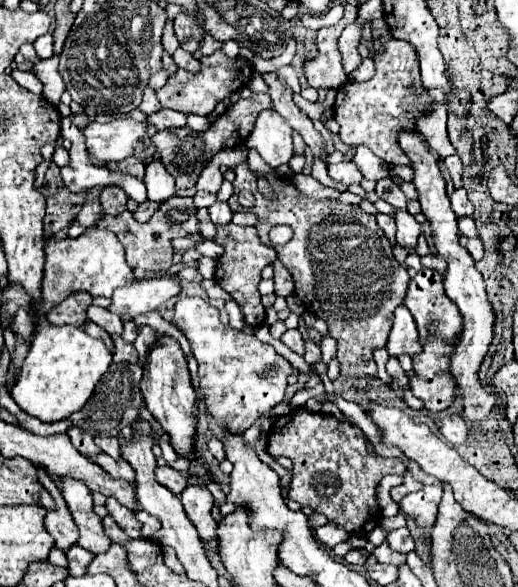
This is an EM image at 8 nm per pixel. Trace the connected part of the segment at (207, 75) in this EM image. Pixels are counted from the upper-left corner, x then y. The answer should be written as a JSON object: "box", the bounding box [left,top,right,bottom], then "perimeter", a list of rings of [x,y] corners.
{"box":[157,52,253,116],"perimeter":[[[215,52],[211,56],[201,58],[201,72],[197,74],[191,74],[187,70],[177,70],[177,74],[169,78],[167,84],[157,92],[157,100],[161,102],[163,108],[169,108],[169,110],[177,110],[183,114],[209,116],[221,100],[225,100],[227,96],[231,96],[233,92],[249,84],[251,72],[253,68],[243,58],[229,60],[223,52]]]}

